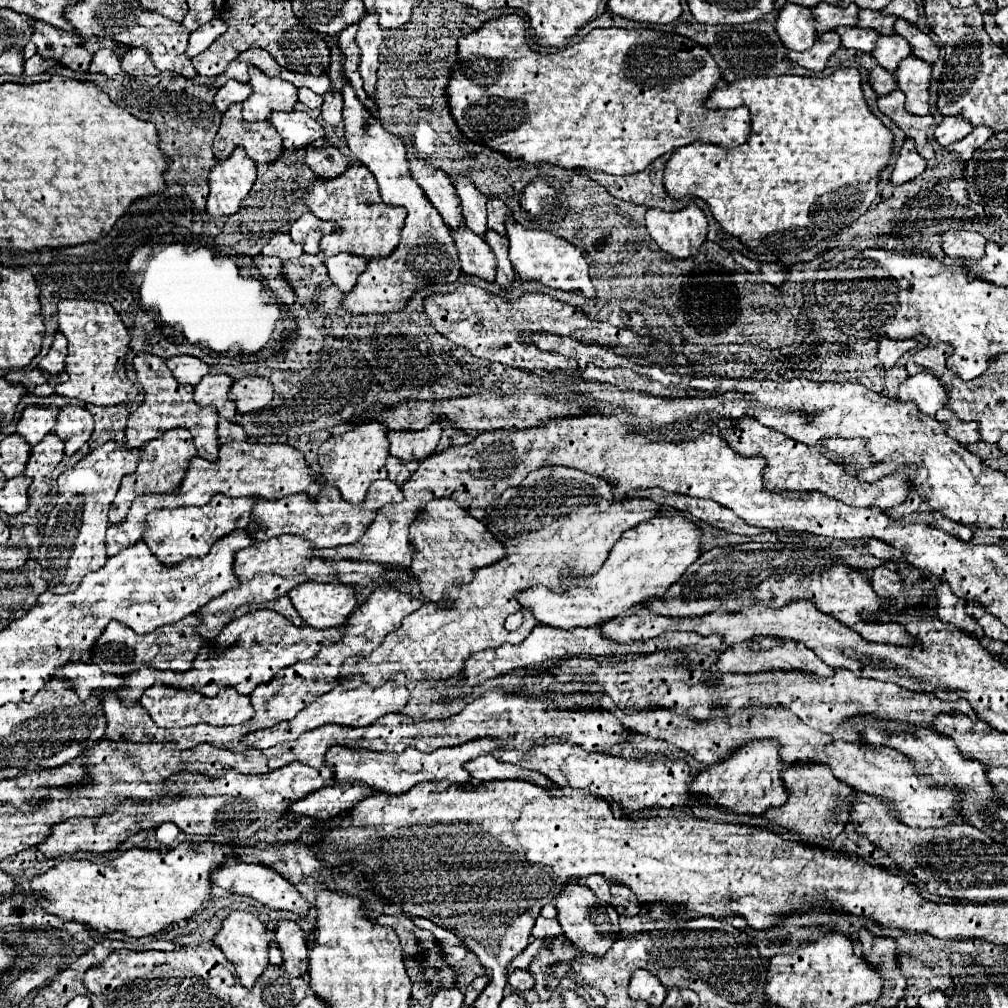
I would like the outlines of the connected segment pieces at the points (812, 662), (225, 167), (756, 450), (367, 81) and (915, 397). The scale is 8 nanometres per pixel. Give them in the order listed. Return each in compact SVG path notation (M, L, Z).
M747 639L745 643L737 643L733 647L729 647L727 651L721 653L717 669L721 673L759 673L759 671L781 671L781 669L793 669L793 671L803 671L803 673L815 673L819 677L833 677L835 669L829 667L827 663L823 663L811 649L807 649L805 645L793 641L793 639L781 639L781 643L775 649L753 649L753 639Z
M237 147L229 159L219 161L215 169L211 169L211 193L207 199L207 213L213 217L237 213L243 197L251 191L255 179L255 163L247 157L245 149Z
M721 417L721 419L713 421L713 429L717 429L719 435L727 441L727 445L731 449L735 449L741 457L761 455L765 459L763 485L769 491L789 493L789 495L797 495L797 497L811 493L811 491L819 491L831 499L839 499L851 507L879 507L879 509L889 509L889 507L903 503L909 493L909 481L905 481L905 473L909 473L909 469L901 469L901 473L897 473L897 477L883 477L881 481L865 483L865 481L859 481L857 477L851 477L849 473L845 473L837 463L829 461L827 457L817 453L813 447L789 439L783 433L761 425L753 417L741 417L735 421Z
M365 15L359 21L357 31L357 45L361 49L361 61L359 61L359 73L363 79L363 87L369 99L375 101L375 85L377 85L377 67L379 67L379 45L381 45L381 27L377 21L377 15Z
M921 371L913 377L909 377L901 387L899 387L899 401L915 401L921 413L925 415L935 415L941 407L947 405L947 393L945 387L929 373Z

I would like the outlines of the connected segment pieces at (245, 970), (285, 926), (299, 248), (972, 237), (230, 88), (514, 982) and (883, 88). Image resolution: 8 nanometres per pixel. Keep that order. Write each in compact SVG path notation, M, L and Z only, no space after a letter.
M233 911L225 921L221 931L217 933L215 941L213 941L223 953L225 957L235 965L235 973L241 981L243 987L251 989L255 985L255 981L263 975L263 971L269 967L269 957L267 957L267 949L269 949L269 933L265 929L265 925L251 913L247 911Z
M281 921L275 939L285 959L285 971L293 977L303 977L309 969L309 945L305 941L305 933L293 921Z
M275 233L271 237L271 241L265 245L263 255L279 257L281 261L291 261L291 259L297 259L297 257L303 255L303 245L293 243L287 233Z
M948 230L941 233L941 249L951 259L981 259L985 255L986 239L979 233Z
M227 81L215 95L215 107L221 113L225 113L231 103L243 103L249 99L251 93L253 93L251 85L245 85L239 81Z
M515 969L515 971L511 971L511 975L507 977L507 983L509 983L515 991L533 989L533 975L529 975L527 969Z
M879 65L869 67L869 83L877 95L883 95L883 93L897 89L897 85L893 85L893 73L881 69Z

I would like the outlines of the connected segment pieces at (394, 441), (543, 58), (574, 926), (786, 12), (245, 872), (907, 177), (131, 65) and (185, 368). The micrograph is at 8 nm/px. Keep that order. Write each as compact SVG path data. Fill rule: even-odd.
M441 423L429 425L417 433L387 433L389 455L401 461L423 461L435 453L441 437Z
M501 15L497 19L485 21L477 31L465 35L457 43L457 63L453 67L453 73L449 77L449 83L445 87L447 93L447 103L449 103L449 113L455 119L459 131L473 143L481 143L489 147L491 151L499 151L507 155L509 159L523 159L525 163L553 163L563 169L587 169L587 171L603 171L611 175L633 175L643 171L651 161L657 157L675 151L677 147L691 145L693 141L707 141L719 147L737 147L743 145L749 139L751 131L751 121L749 121L749 111L747 107L737 107L737 109L719 109L719 111L709 111L705 109L705 97L715 89L715 85L721 81L721 71L717 69L717 63L713 57L709 57L707 49L701 49L693 41L673 35L673 33L663 33L655 29L593 29L589 35L585 35L579 43L573 47L561 49L559 53L535 53L529 49L527 39L525 39L525 21L519 15Z
M569 883L563 887L561 895L557 897L557 913L559 913L557 921L561 923L565 937L587 955L603 957L621 935L617 911L611 905L599 907L597 897L593 897L593 891L589 891L587 887L583 887L579 883Z
M785 3L785 7L779 11L775 19L775 31L781 43L793 51L809 49L817 37L817 31L813 31L811 9L793 3Z
M229 861L229 865L223 865L221 869L217 869L217 873L213 873L213 883L231 891L231 893L239 893L245 897L251 897L259 903L263 903L269 909L285 909L291 911L295 915L307 915L309 911L309 903L301 897L301 893L285 879L281 877L277 871L265 867L265 865L253 865L253 863L237 863L237 861Z
M905 139L903 147L899 151L899 157L895 161L895 167L889 175L889 183L891 185L901 185L905 181L911 181L925 171L925 165L927 165L927 161L915 151L913 139Z
M129 49L121 59L121 67L125 67L125 73L129 73L133 77L159 73L155 69L155 65L151 63L149 53L145 53L145 49Z
M179 355L179 357L167 359L167 367L171 369L171 373L173 373L173 377L175 377L177 383L181 383L181 385L193 385L193 387L205 375L211 373L209 365L205 365L197 357L189 357L189 355Z

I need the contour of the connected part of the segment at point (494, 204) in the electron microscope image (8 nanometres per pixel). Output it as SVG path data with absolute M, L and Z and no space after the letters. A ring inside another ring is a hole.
M489 199L487 201L487 213L489 213L489 229L497 231L501 237L507 233L505 231L505 221L509 217L509 209L501 199Z

